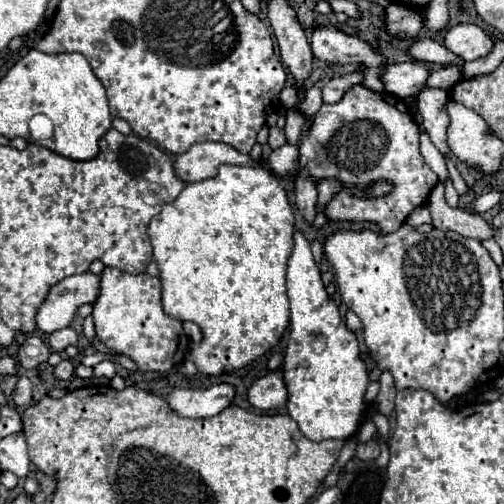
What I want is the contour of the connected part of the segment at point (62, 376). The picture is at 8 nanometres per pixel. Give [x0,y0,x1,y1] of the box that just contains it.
[54,358,74,380]

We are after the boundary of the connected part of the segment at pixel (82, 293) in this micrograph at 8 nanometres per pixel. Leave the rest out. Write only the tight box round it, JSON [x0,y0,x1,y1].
[36,272,100,334]

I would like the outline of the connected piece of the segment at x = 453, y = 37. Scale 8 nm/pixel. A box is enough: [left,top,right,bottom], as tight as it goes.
[444,24,494,60]

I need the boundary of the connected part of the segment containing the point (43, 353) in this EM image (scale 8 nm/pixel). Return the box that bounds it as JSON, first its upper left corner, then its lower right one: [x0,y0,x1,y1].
[18,336,50,368]

